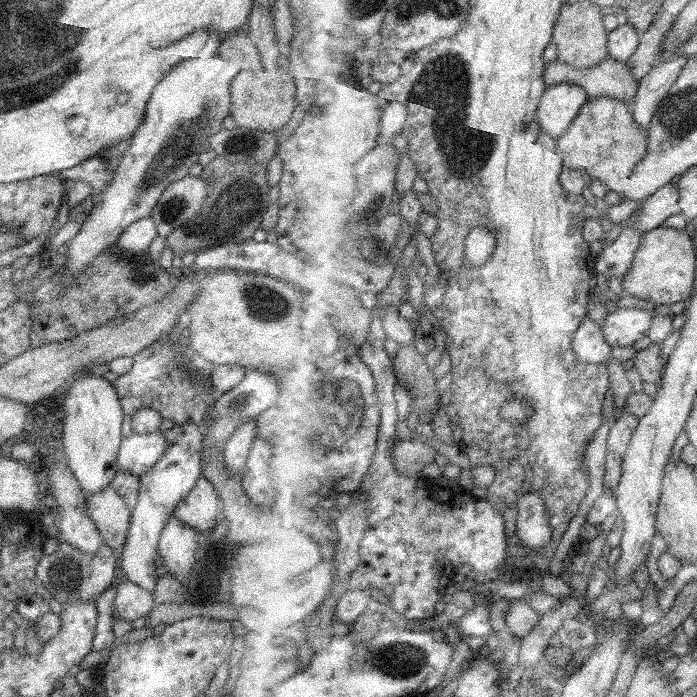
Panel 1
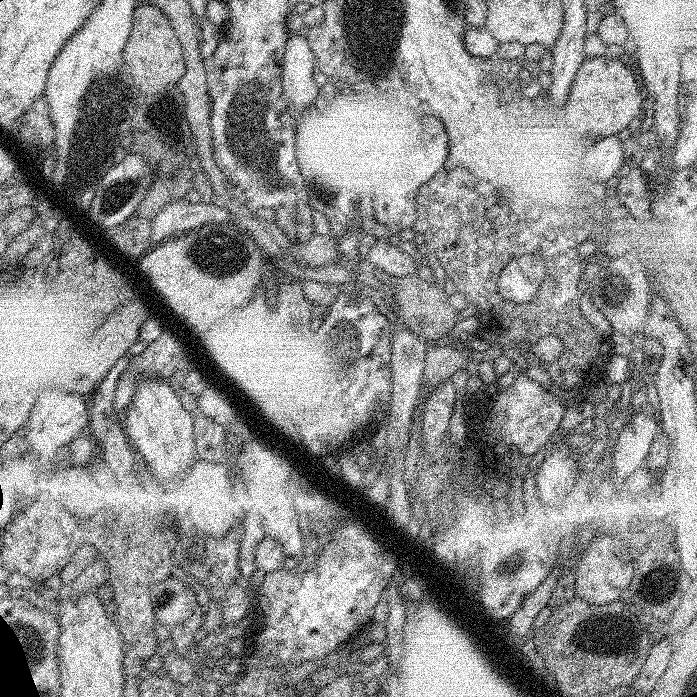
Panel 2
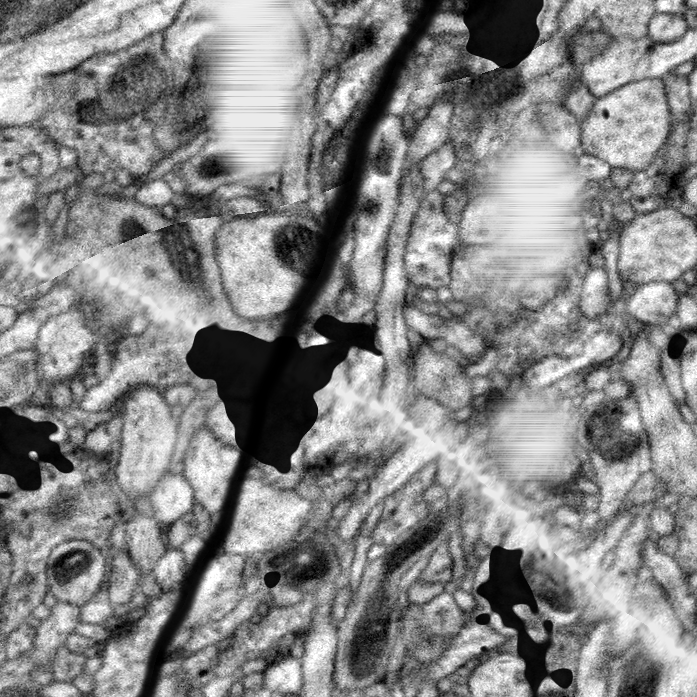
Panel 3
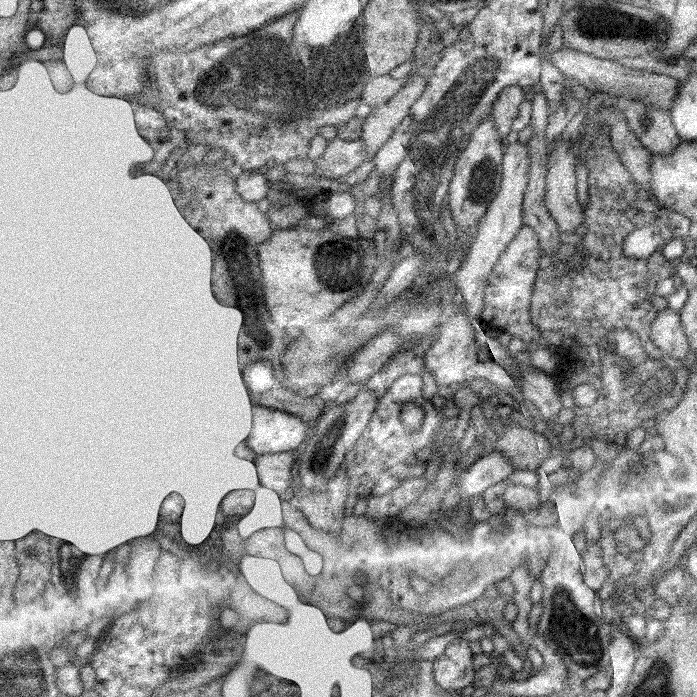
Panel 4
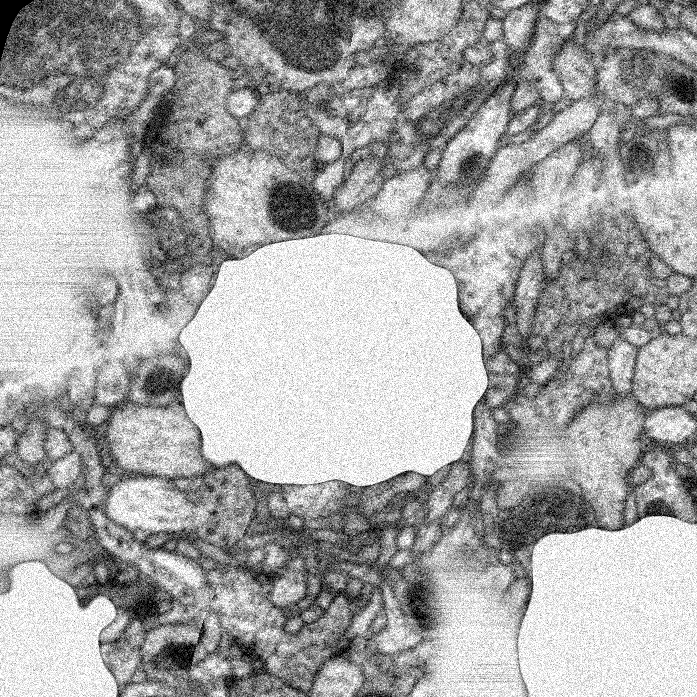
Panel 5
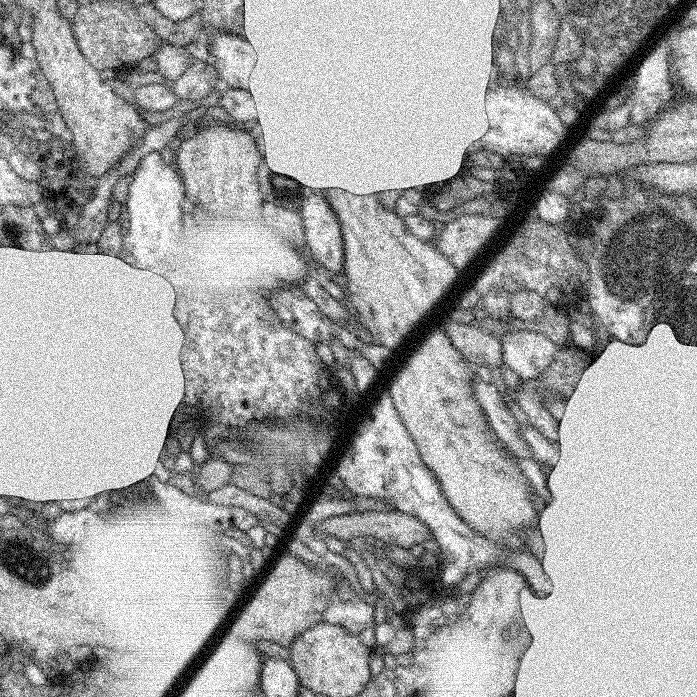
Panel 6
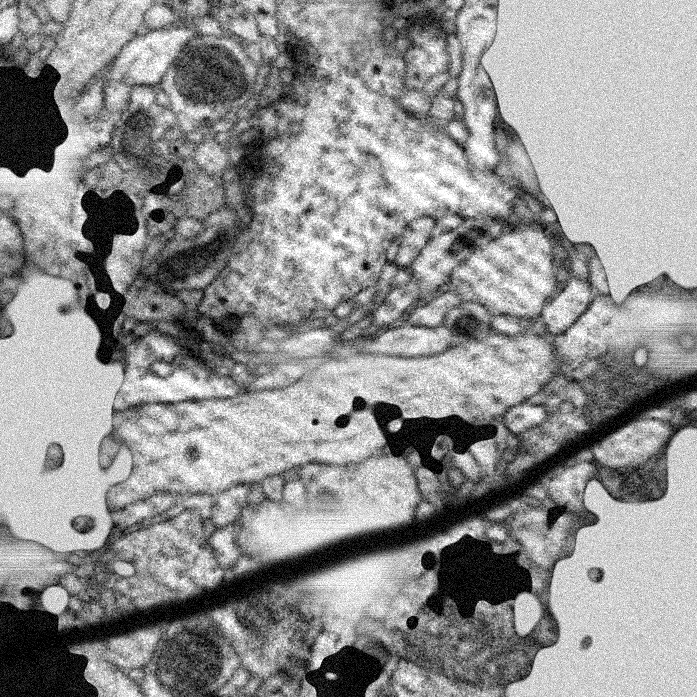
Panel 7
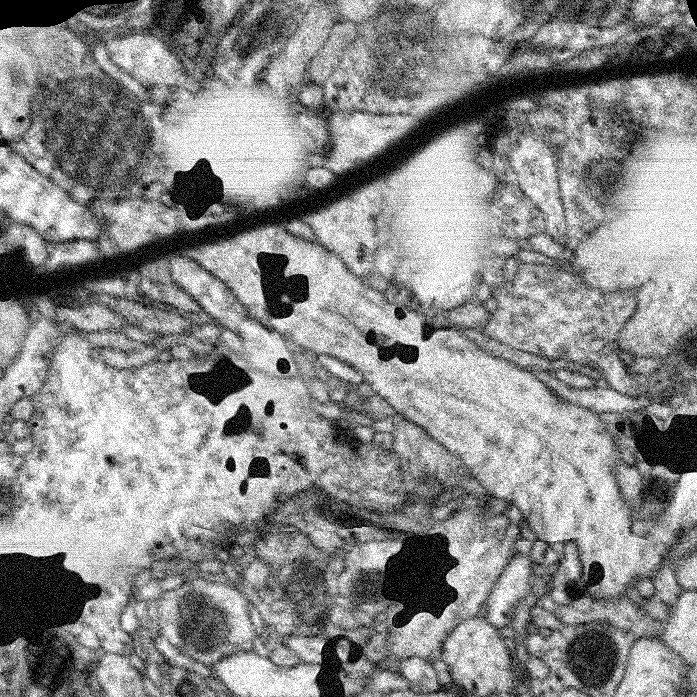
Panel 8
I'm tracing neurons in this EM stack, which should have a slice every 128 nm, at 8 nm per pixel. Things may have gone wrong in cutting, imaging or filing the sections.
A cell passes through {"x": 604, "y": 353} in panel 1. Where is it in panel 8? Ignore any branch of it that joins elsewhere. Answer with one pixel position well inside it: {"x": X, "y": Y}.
{"x": 514, "y": 583}

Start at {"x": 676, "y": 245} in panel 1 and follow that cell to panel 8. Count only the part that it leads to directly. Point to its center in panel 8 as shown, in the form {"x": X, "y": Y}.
{"x": 475, "y": 657}

